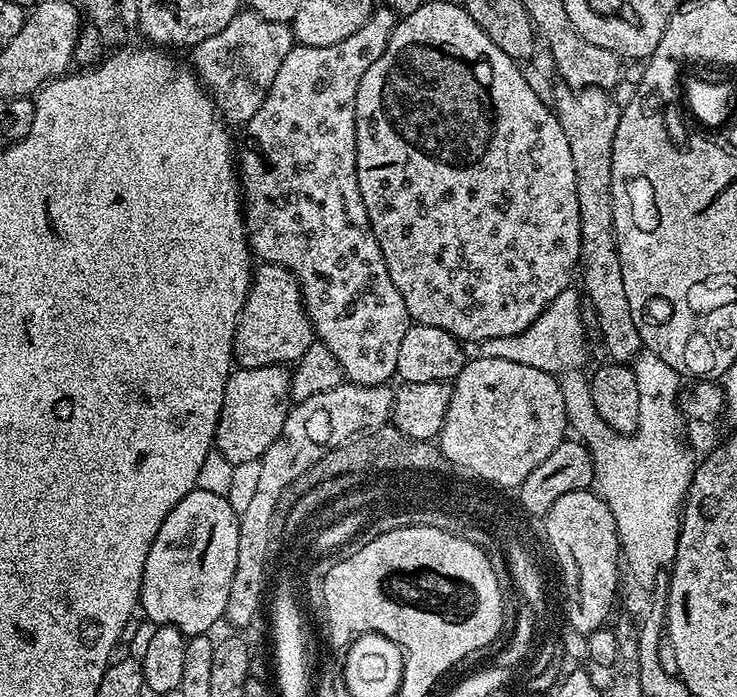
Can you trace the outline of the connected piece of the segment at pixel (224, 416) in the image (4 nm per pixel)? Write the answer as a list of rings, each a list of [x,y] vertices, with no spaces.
[[[271,364],[270,366],[254,366],[253,368],[237,367],[226,382],[226,394],[222,398],[222,410],[216,427],[215,451],[224,455],[230,463],[237,465],[249,462],[250,459],[259,460],[264,451],[282,430],[290,409],[290,382],[292,381],[289,369],[283,364]]]

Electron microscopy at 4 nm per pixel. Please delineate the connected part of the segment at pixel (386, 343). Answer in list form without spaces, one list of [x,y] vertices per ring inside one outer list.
[[[385,6],[372,9],[370,18],[350,38],[342,42],[334,42],[334,46],[306,46],[296,44],[282,58],[282,66],[278,66],[278,74],[274,74],[274,82],[268,91],[268,97],[258,106],[254,118],[250,118],[246,125],[248,141],[244,149],[238,152],[238,187],[242,193],[242,211],[244,214],[244,230],[248,233],[248,247],[263,263],[277,264],[288,268],[296,276],[300,284],[300,293],[304,299],[304,312],[310,318],[315,339],[338,358],[343,379],[350,384],[359,384],[362,387],[378,387],[387,385],[390,378],[396,376],[398,366],[398,349],[402,347],[402,338],[406,338],[406,330],[410,326],[410,317],[406,310],[406,302],[402,302],[402,294],[398,286],[390,279],[390,270],[386,270],[386,262],[382,258],[382,250],[372,233],[370,218],[366,214],[366,206],[362,202],[362,194],[358,190],[356,181],[356,99],[358,86],[362,82],[362,74],[378,62],[382,50],[390,42],[390,34],[396,29],[398,16]]]

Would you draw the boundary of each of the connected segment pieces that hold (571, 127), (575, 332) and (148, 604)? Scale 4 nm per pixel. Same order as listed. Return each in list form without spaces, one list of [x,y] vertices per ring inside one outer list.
[[[560,86],[555,89],[554,111],[558,122],[562,126],[562,134],[566,134],[566,142],[570,142],[570,158],[574,158],[574,178],[578,186],[578,214],[580,215],[580,262],[579,267],[584,268],[584,288],[588,291],[588,296],[592,299],[592,304],[596,307],[596,312],[600,315],[600,334],[604,338],[604,346],[608,350],[607,359],[618,364],[631,365],[635,361],[636,355],[642,350],[638,326],[634,326],[634,318],[630,315],[630,302],[626,302],[626,285],[622,283],[622,262],[618,254],[618,242],[616,241],[616,231],[614,230],[614,202],[612,201],[612,151],[614,150],[614,134],[618,130],[618,122],[622,111],[621,105],[615,104],[611,100],[609,93],[602,88],[569,88]]]
[[[569,286],[544,308],[520,335],[506,335],[498,339],[481,341],[478,352],[484,357],[505,358],[524,366],[533,366],[543,372],[559,374],[572,368],[580,368],[586,356],[586,332],[582,320],[580,298],[575,287]]]
[[[195,487],[162,522],[150,554],[146,554],[146,570],[142,570],[139,607],[143,615],[157,626],[169,624],[186,637],[203,636],[211,633],[219,620],[225,619],[230,598],[230,586],[234,578],[234,566],[238,566],[238,526],[239,515],[231,509],[226,496],[210,494]]]

